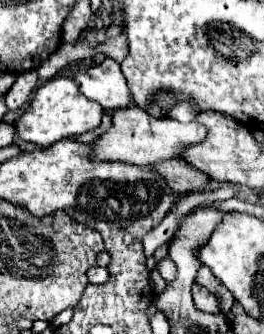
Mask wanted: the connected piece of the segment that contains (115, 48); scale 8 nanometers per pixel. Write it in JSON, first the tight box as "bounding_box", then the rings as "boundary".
{"bounding_box":[98,33,128,64],"boundary":[[[120,33],[120,35],[116,35],[116,37],[108,37],[104,43],[98,45],[98,49],[100,49],[100,53],[108,55],[108,57],[120,64],[124,60],[124,57],[128,55],[128,53],[126,53],[126,51],[128,51],[126,45],[128,45],[126,35]]]}

